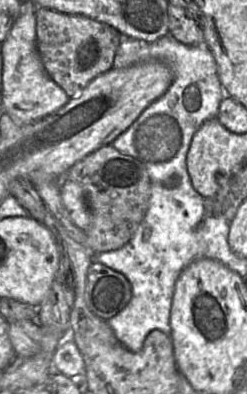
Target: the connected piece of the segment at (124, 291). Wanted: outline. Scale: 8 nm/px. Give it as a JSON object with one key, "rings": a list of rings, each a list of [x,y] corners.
{"rings":[[[93,262],[86,277],[86,303],[104,321],[122,311],[131,299],[131,285],[118,271]]]}

